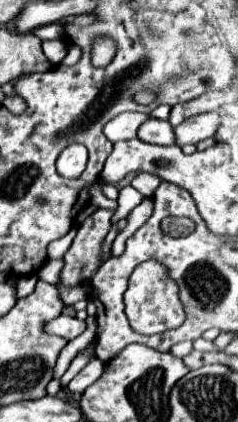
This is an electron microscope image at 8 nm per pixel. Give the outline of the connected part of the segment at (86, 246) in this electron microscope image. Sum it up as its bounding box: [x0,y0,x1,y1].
[61,209,113,285]

